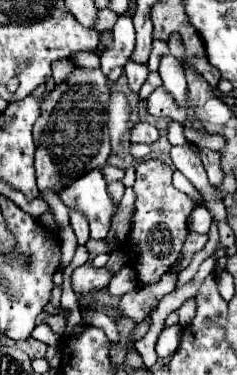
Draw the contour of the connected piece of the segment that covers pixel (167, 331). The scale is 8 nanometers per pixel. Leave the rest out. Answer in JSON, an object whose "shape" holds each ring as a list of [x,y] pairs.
{"shape":[[[174,324],[174,326],[166,326],[156,342],[156,352],[160,358],[166,358],[166,356],[172,356],[176,350],[178,350],[178,344],[180,344],[180,338],[182,338],[182,326],[180,324]]]}

